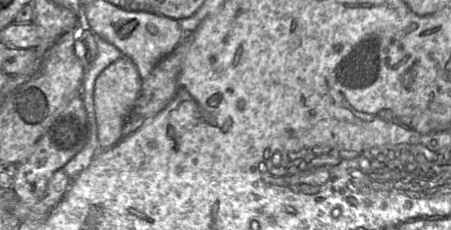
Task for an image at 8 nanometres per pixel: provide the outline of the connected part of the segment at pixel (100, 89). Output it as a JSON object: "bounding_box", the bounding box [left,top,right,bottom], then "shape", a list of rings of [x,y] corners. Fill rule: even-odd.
{"bounding_box":[94,56,142,149],"shape":[[[126,56],[106,67],[96,78],[94,85],[94,113],[99,149],[108,149],[122,138],[127,116],[132,110],[142,86],[142,78],[135,63]]]}

